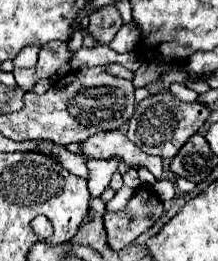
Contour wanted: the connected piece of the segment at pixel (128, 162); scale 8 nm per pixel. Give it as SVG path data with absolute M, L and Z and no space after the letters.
M101 132L91 136L81 144L81 152L85 158L119 158L127 168L147 168L157 176L157 180L163 176L163 160L141 152L123 132Z

